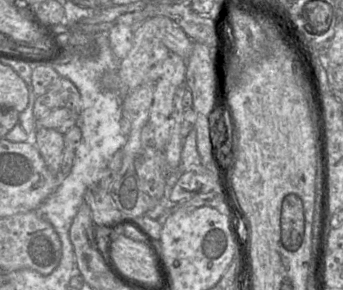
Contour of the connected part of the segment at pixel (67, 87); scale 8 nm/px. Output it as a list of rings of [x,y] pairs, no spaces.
[[[62,76],[54,80],[43,95],[36,98],[33,114],[38,120],[56,108],[68,108],[78,116],[81,111],[81,95],[78,88]]]

